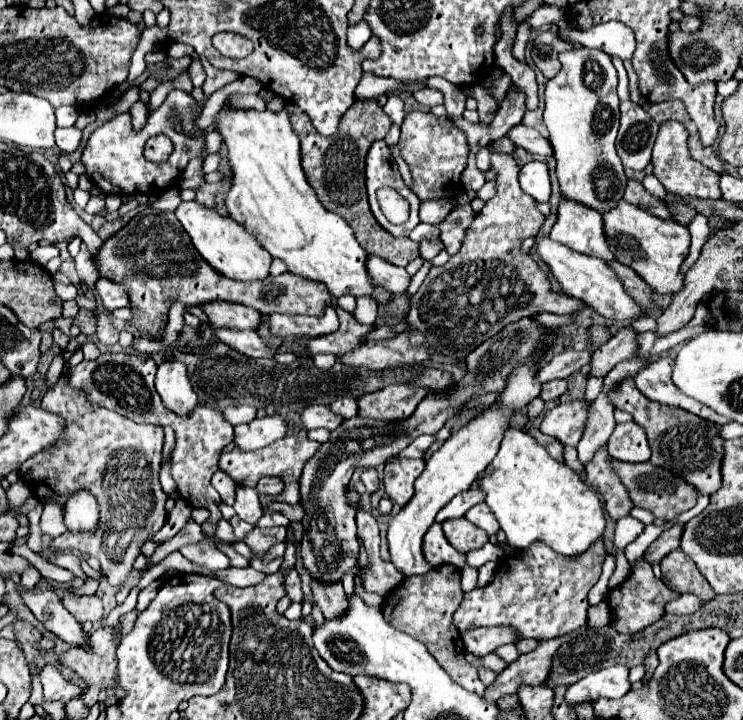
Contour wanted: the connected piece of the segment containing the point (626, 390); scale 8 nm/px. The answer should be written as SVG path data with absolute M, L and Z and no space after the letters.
M632 378L620 380L620 384L616 384L616 388L608 394L608 400L614 404L616 410L630 412L634 422L646 430L648 444L652 448L650 462L654 466L678 474L684 482L696 488L700 496L710 496L722 486L720 468L724 458L724 438L720 436L720 430L714 422L704 420L682 408L672 408L648 400L644 394L640 394L640 390L636 390Z

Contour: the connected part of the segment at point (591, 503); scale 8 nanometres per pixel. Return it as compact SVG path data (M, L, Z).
M508 428L504 432L500 450L496 458L488 464L488 468L480 474L478 488L484 492L484 502L496 516L500 528L506 534L506 546L510 548L526 548L534 540L546 542L552 550L564 554L564 556L576 556L584 552L596 538L604 532L604 508L600 502L598 492L580 480L580 476L570 470L566 464L554 460L530 434Z

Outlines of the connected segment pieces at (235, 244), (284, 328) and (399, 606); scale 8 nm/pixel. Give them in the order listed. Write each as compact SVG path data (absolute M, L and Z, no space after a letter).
M190 200L180 202L180 206L176 208L176 218L192 238L192 244L196 246L200 256L208 260L208 264L212 264L212 268L216 268L224 276L236 280L256 280L268 276L272 256L260 246L260 242L254 236L244 232L242 224L232 220L230 216L222 216L212 208L206 208L196 200Z
M328 304L324 308L324 314L320 314L320 316L290 316L290 314L272 314L270 316L270 330L278 338L282 338L282 344L288 344L296 336L330 334L336 328L338 328L338 316L336 316L332 304Z
M442 564L438 568L432 568L428 574L420 578L404 580L384 598L382 612L388 624L420 640L428 648L428 652L436 658L436 662L452 676L454 682L458 682L468 692L482 696L486 686L479 679L477 669L465 660L461 635L452 624L452 614L460 606L462 596L464 592L460 588L460 570L454 564Z

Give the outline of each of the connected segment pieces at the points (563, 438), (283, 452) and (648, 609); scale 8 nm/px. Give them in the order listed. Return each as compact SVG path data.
M584 398L566 402L566 404L558 404L544 414L540 430L560 440L562 444L576 446L584 432L586 420L588 420L588 408L590 404Z
M286 436L282 440L276 440L274 444L266 446L266 448L260 448L256 452L224 452L220 456L220 468L232 476L236 480L236 484L240 486L256 486L258 480L262 476L278 476L284 480L284 490L278 494L278 496L266 496L266 494L260 494L260 502L262 504L268 504L268 502L288 502L288 504L296 504L300 500L298 496L298 478L300 478L300 472L302 472L302 466L304 466L304 460L308 460L308 456L312 456L316 452L320 444L310 440L310 438L294 438L294 436Z
M640 558L636 562L630 562L630 576L608 594L608 608L610 608L610 616L612 616L610 626L620 634L636 634L636 632L644 630L646 626L654 624L658 618L662 618L664 606L670 600L676 600L678 596L680 596L678 592L670 590L660 578L656 578L652 574L648 560Z

